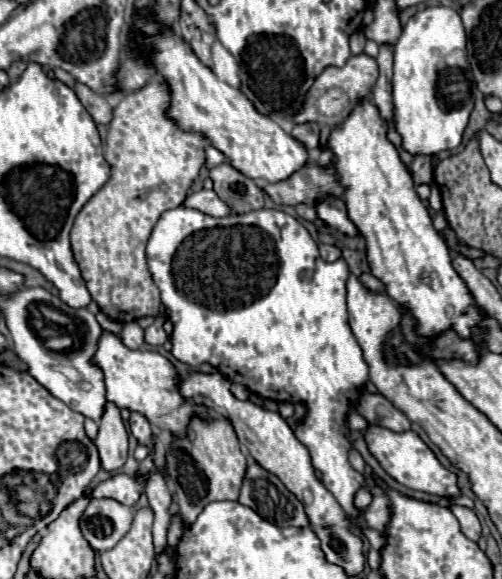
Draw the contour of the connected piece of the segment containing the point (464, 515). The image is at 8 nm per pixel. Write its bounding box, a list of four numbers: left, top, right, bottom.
[450,505,482,541]

